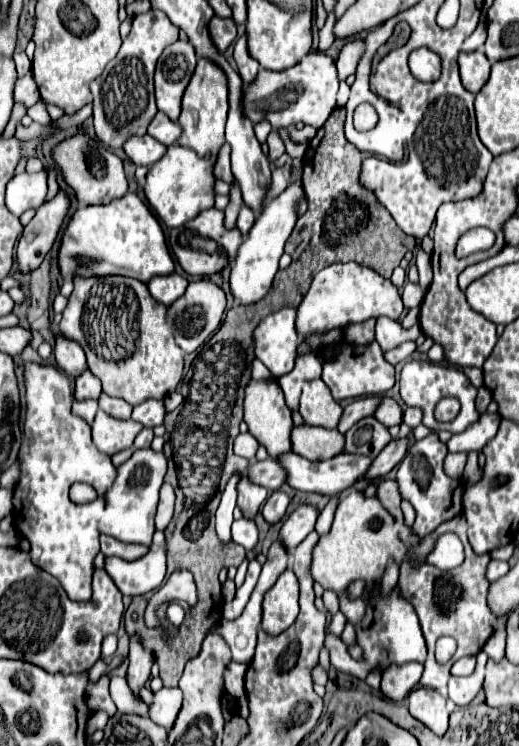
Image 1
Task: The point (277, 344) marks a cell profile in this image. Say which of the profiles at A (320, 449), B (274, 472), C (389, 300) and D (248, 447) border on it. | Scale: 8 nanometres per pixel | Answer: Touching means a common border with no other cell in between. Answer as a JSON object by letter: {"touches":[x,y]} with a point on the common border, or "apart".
{"A":"apart","B":"apart","C":{"touches":[295,333]},"D":"apart"}

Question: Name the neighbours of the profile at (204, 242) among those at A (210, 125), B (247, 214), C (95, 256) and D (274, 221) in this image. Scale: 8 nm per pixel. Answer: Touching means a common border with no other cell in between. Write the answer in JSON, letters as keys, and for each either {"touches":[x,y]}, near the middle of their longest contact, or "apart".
{"A":"apart","B":{"touches":[239,230]},"C":{"touches":[167,244]},"D":{"touches":[237,251]}}

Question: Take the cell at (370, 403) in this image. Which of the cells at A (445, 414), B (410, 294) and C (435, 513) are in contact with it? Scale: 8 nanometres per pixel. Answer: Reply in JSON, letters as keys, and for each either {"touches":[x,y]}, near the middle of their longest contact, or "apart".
{"A":"apart","B":"apart","C":"apart"}

